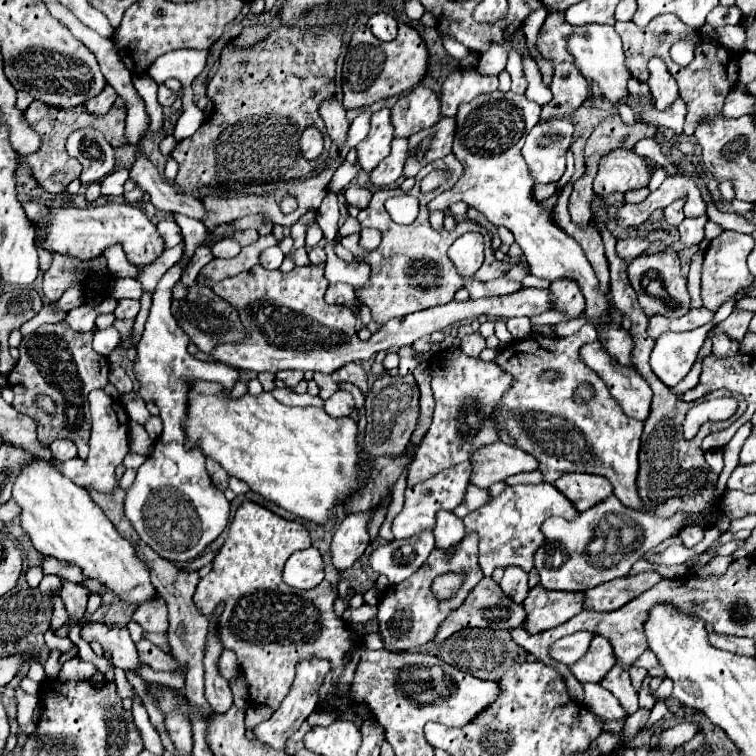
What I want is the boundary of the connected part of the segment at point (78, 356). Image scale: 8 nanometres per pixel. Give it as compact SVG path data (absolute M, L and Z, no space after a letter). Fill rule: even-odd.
M67 322L59 324L43 324L21 340L19 352L21 358L17 366L11 370L7 380L11 382L11 390L15 392L13 408L35 418L39 422L39 440L43 444L51 444L57 438L69 438L79 448L79 458L85 460L89 452L89 432L91 432L91 412L89 412L89 392L107 385L109 362L105 356L97 354L91 348L93 332L75 332ZM39 396L51 396L57 404L53 414L41 412L41 408L33 408L33 400Z

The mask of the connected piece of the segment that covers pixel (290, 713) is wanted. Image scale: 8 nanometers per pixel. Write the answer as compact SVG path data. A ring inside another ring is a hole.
M311 658L311 660L303 660L297 664L297 680L289 692L289 696L283 700L281 708L275 710L275 714L271 716L271 720L267 722L261 722L259 726L253 728L253 734L255 734L255 740L259 740L261 744L267 744L275 750L283 750L285 748L285 742L287 738L299 730L299 726L307 720L307 716L317 708L317 690L321 688L321 682L325 678L325 674L329 672L331 664L327 660L317 660L317 658Z

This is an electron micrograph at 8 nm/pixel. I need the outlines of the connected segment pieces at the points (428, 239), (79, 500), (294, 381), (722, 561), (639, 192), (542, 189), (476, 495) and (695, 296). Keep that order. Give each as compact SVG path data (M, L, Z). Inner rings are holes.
M449 154L441 160L435 160L431 164L427 164L417 176L415 176L415 188L411 190L411 194L419 200L419 216L417 220L411 224L411 226L399 226L399 224L393 224L393 220L389 218L383 202L391 196L397 196L399 190L389 190L389 188L381 188L373 194L373 200L369 204L369 208L361 210L357 220L361 224L361 228L377 228L381 234L383 234L383 240L381 240L381 246L375 250L375 252L365 252L361 250L359 246L359 232L355 234L349 234L341 240L343 248L347 248L355 260L359 262L367 262L371 266L371 278L365 286L357 288L355 294L357 294L357 300L365 306L369 306L371 310L371 316L375 322L379 324L385 324L387 320L391 318L397 318L397 316L407 316L411 312L417 312L417 310L425 310L425 308L431 308L431 306L439 306L439 304L447 304L453 300L455 292L463 288L463 278L459 276L459 272L453 268L453 264L447 260L447 250L451 246L451 242L455 242L463 232L481 232L485 241L485 259L483 266L475 272L475 280L481 280L481 282L487 282L487 280L493 280L493 278L509 278L509 280L523 280L529 270L527 268L521 268L521 266L511 266L511 264L505 264L505 262L499 262L493 251L491 250L491 240L489 233L483 226L471 220L461 220L453 230L435 230L431 228L429 224L429 212L427 212L427 202L425 202L425 194L420 190L420 182L433 170L447 170L451 172L449 180L445 182L444 186L440 186L440 193L451 189L457 182L461 174L463 174L463 166L461 162Z
M31 460L25 464L13 484L13 500L21 506L21 528L41 556L77 564L87 578L99 580L129 604L141 604L155 596L149 568L137 558L131 542L113 528L87 490L61 476L55 466L45 460Z
M285 370L285 372L277 372L275 376L277 376L279 380L283 380L287 388L293 388L293 386L297 386L297 384L299 384L299 382L303 380L303 372L293 372L293 370Z
M717 556L715 560L711 560L711 562L707 564L707 572L709 572L709 574L715 574L715 572L717 572L717 574L723 574L731 562L733 562L731 556Z
M648 187L631 190L625 193L625 201L629 204L642 202L650 194Z
M533 184L533 190L531 190L535 202L543 202L547 200L549 196L555 194L555 184Z
M471 484L469 492L465 492L465 500L463 500L463 504L461 504L461 506L457 506L457 508L453 510L453 514L455 514L455 516L459 516L459 518L463 518L463 516L467 516L471 510L477 510L479 506L483 506L489 498L491 498L491 496L489 496L489 492L487 492L487 490L477 488L477 486L473 486L473 484Z
M698 251L692 257L690 269L687 276L688 292L691 296L691 308L701 308L701 268L703 263L703 254Z

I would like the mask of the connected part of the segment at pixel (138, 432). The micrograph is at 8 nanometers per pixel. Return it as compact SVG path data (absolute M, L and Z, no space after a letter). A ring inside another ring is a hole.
M134 421L129 422L129 450L143 456L149 456L149 452L153 452L153 440L143 426Z

